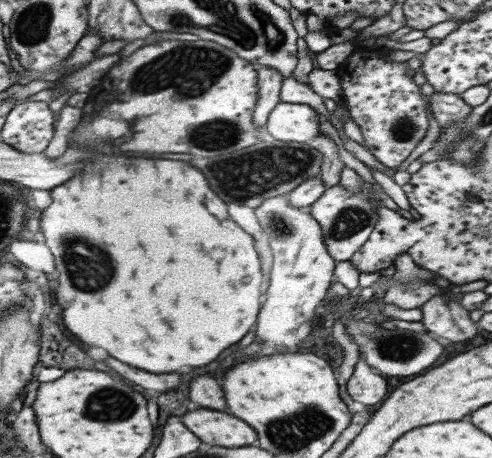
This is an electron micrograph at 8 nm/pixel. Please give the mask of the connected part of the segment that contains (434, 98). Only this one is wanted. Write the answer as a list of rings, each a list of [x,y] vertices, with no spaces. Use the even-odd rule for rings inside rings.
[[[433,92],[428,97],[428,103],[441,130],[448,127],[452,121],[459,122],[460,119],[464,119],[472,110],[472,107],[455,93]]]

